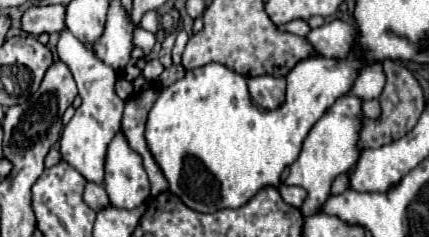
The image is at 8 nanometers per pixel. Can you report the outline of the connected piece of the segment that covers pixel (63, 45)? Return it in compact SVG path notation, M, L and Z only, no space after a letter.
M64 30L60 32L58 40L58 58L68 64L76 84L78 84L78 96L82 98L80 108L76 108L72 120L64 126L60 134L60 154L62 160L68 162L72 168L76 168L88 182L102 184L104 180L104 160L106 160L106 148L112 140L112 136L120 130L122 112L124 112L124 100L118 98L114 86L118 80L118 74L112 66L104 64L96 54L80 44L72 32Z

